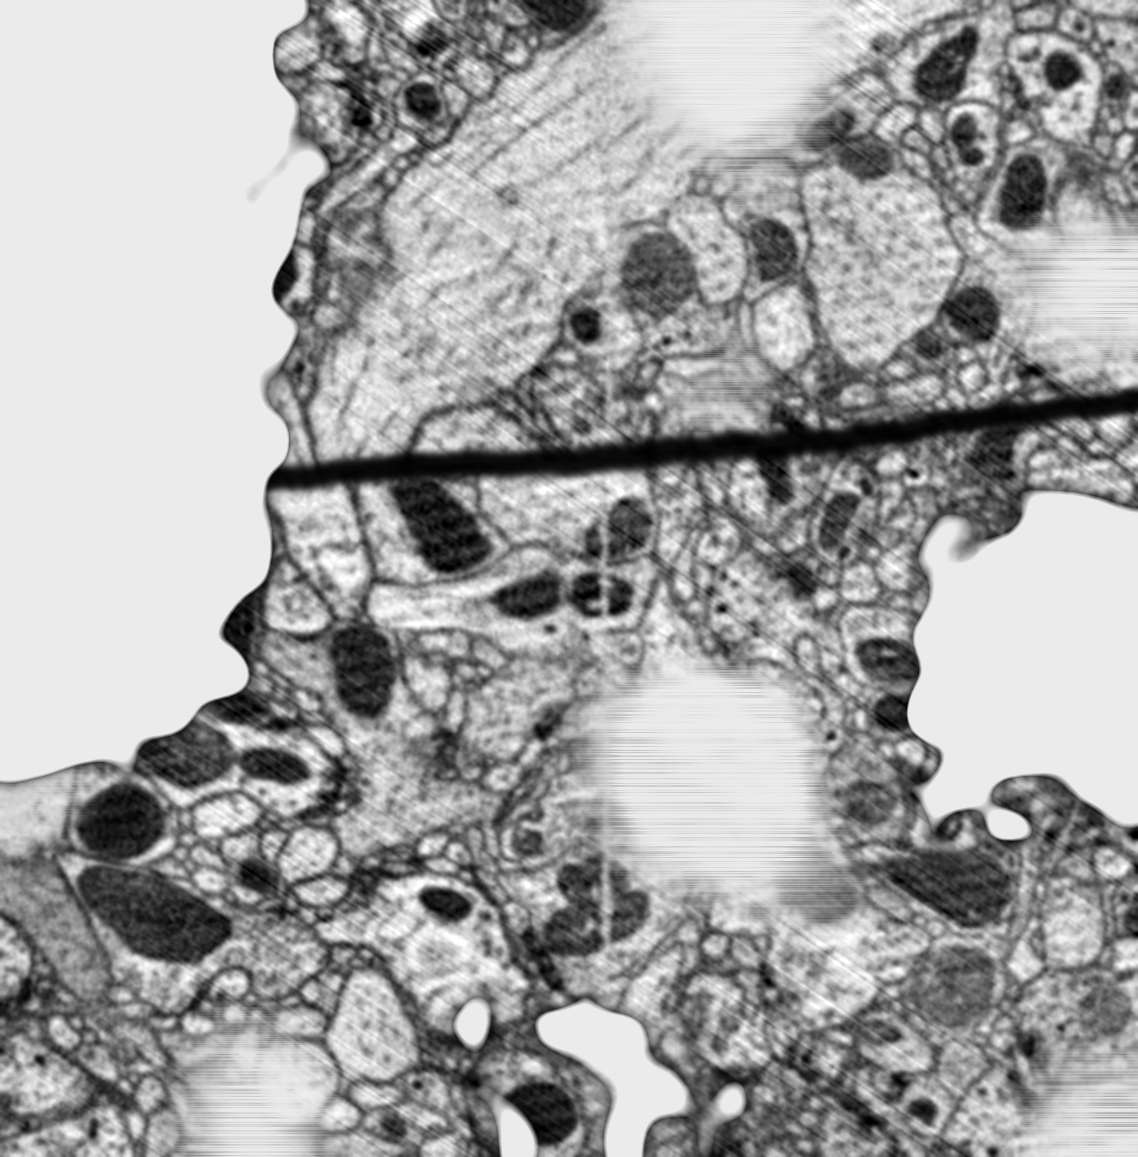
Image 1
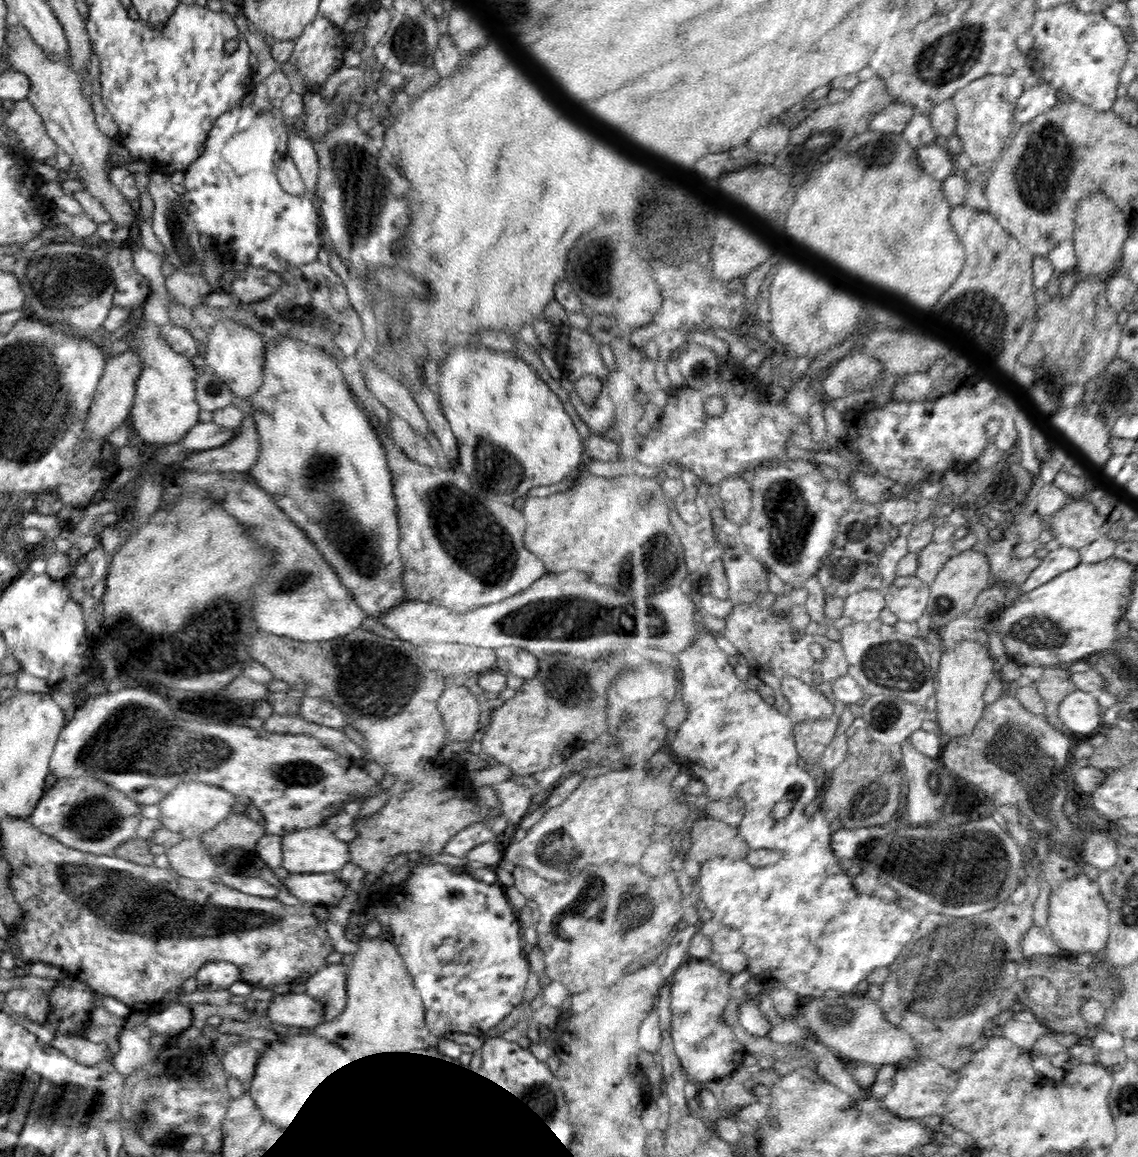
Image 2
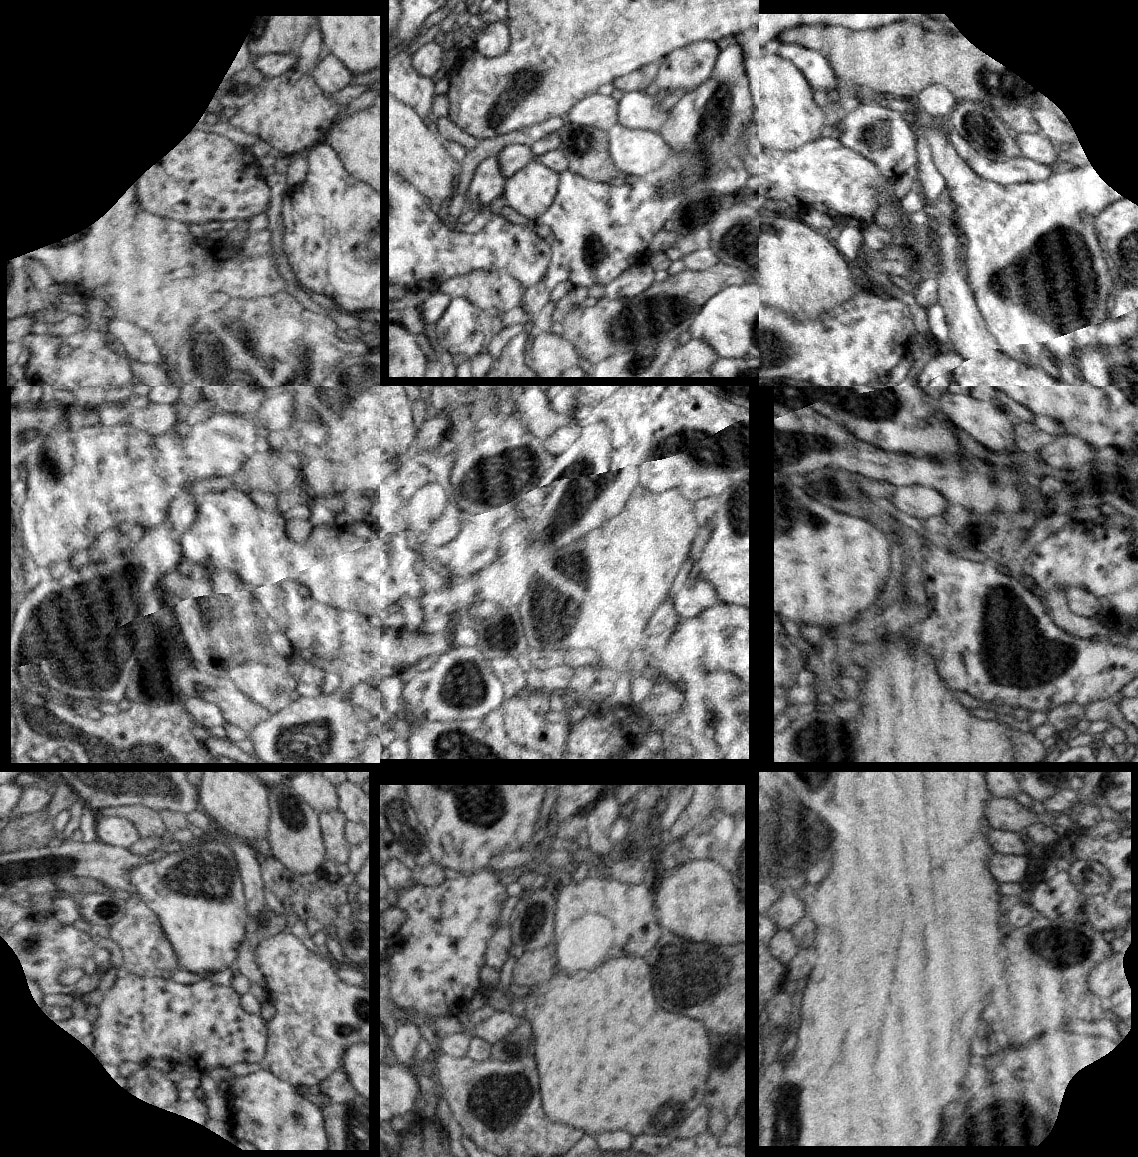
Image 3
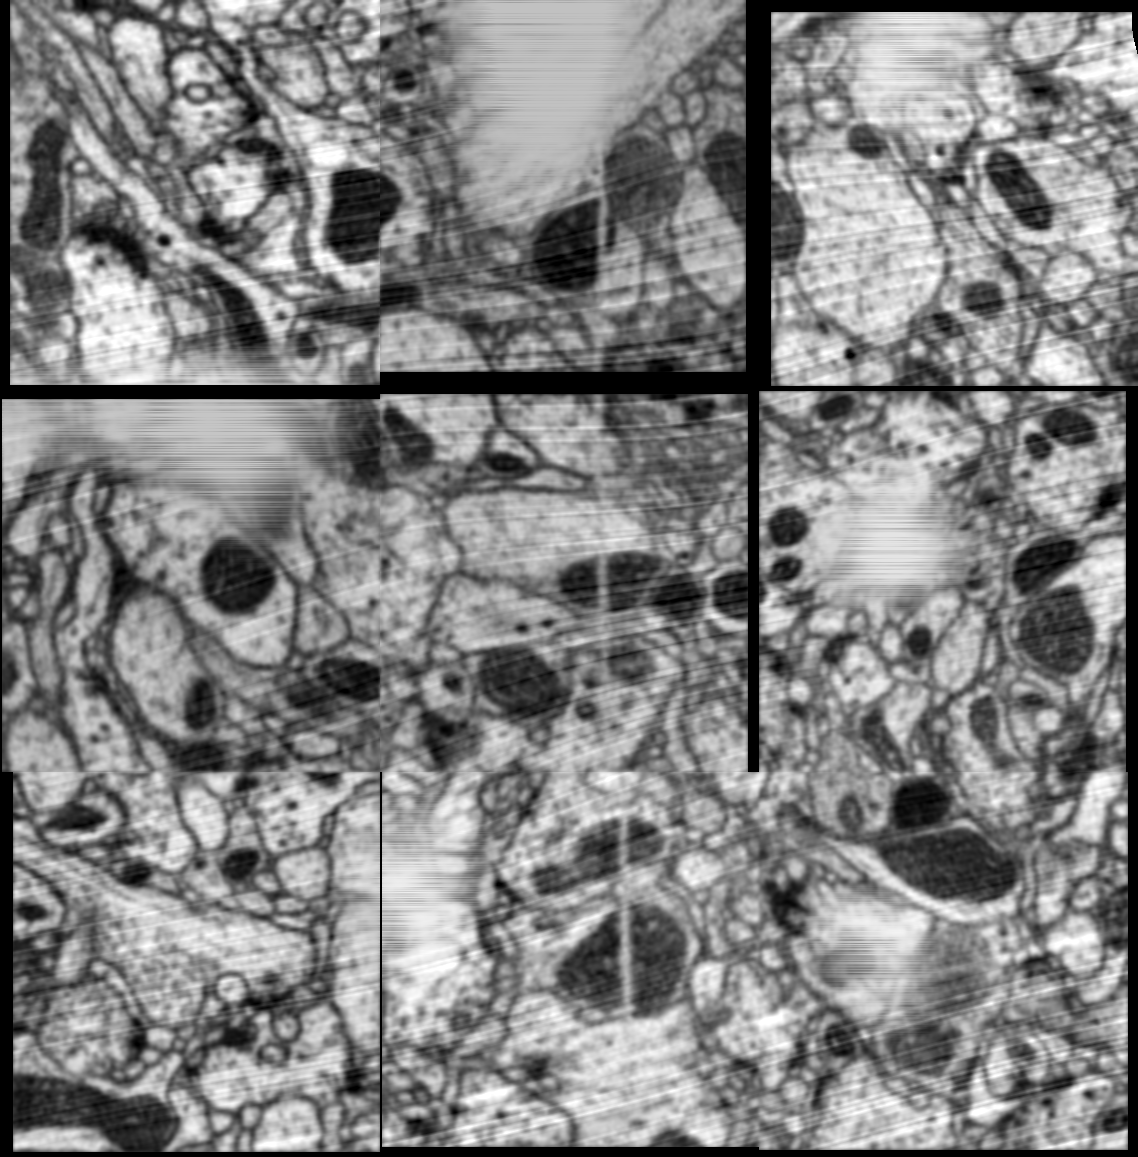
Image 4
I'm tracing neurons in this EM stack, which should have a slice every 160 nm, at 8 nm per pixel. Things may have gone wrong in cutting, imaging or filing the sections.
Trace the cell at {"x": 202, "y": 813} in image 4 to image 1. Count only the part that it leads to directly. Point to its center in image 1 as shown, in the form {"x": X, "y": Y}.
{"x": 226, "y": 814}

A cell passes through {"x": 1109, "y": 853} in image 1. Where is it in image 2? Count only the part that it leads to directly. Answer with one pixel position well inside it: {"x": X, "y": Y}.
{"x": 1101, "y": 851}

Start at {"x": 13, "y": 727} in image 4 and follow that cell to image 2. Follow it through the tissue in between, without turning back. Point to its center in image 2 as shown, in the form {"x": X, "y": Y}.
{"x": 9, "y": 766}

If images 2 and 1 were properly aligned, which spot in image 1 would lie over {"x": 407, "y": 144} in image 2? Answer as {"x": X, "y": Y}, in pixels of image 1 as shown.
{"x": 416, "y": 208}

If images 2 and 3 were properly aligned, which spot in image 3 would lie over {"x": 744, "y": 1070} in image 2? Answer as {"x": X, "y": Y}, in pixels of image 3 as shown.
{"x": 20, "y": 371}

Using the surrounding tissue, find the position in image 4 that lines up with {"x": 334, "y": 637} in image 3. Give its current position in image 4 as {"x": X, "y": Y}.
{"x": 782, "y": 713}

